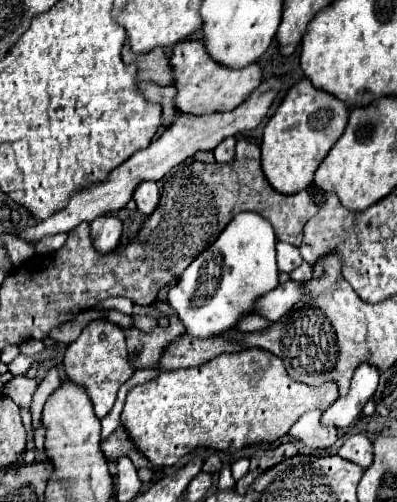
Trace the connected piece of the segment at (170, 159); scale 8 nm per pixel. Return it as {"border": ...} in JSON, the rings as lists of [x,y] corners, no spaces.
{"border":[[[276,79],[262,81],[260,87],[256,87],[252,91],[252,95],[244,103],[240,103],[236,109],[232,109],[230,113],[210,113],[210,115],[198,115],[198,117],[180,115],[158,139],[154,139],[146,149],[136,151],[124,165],[120,165],[112,173],[108,173],[106,179],[92,183],[90,187],[86,187],[82,191],[74,191],[70,195],[68,205],[60,213],[54,213],[48,219],[36,221],[32,225],[24,225],[22,229],[18,229],[16,235],[26,243],[36,245],[38,241],[42,241],[48,235],[68,233],[70,229],[74,229],[82,221],[92,223],[100,215],[106,215],[110,211],[126,207],[126,203],[132,199],[132,193],[134,193],[134,189],[140,181],[146,181],[146,179],[158,181],[158,179],[166,177],[172,171],[172,167],[180,165],[184,159],[192,157],[196,151],[214,149],[228,135],[236,135],[236,133],[242,133],[242,131],[256,129],[260,125],[260,121],[266,117],[278,89],[280,89],[280,81],[276,81]]]}

